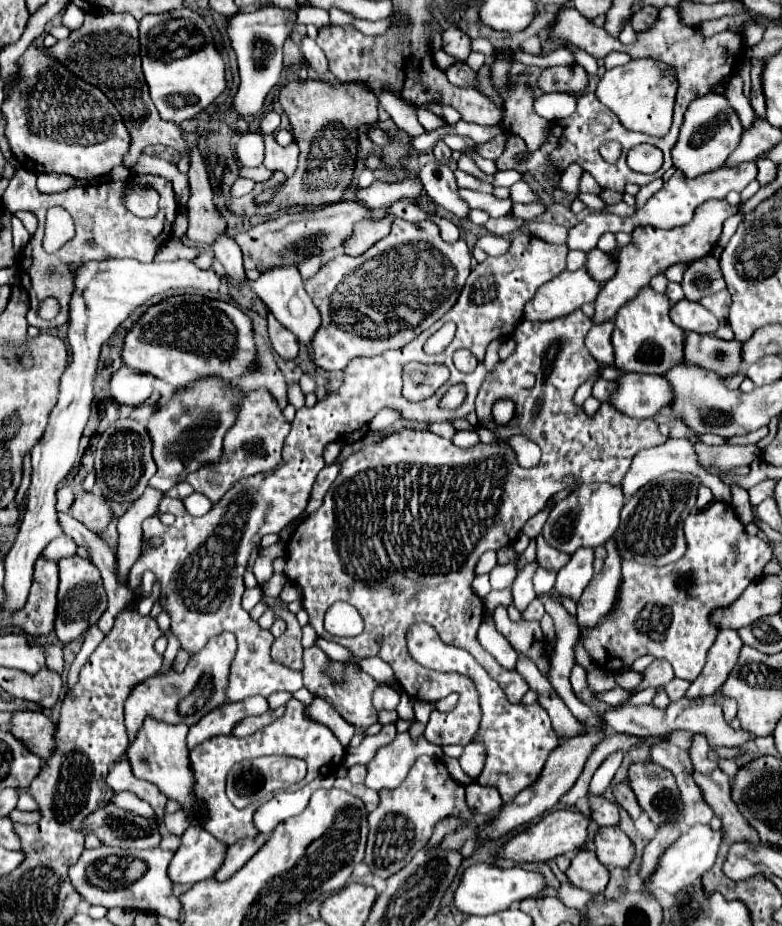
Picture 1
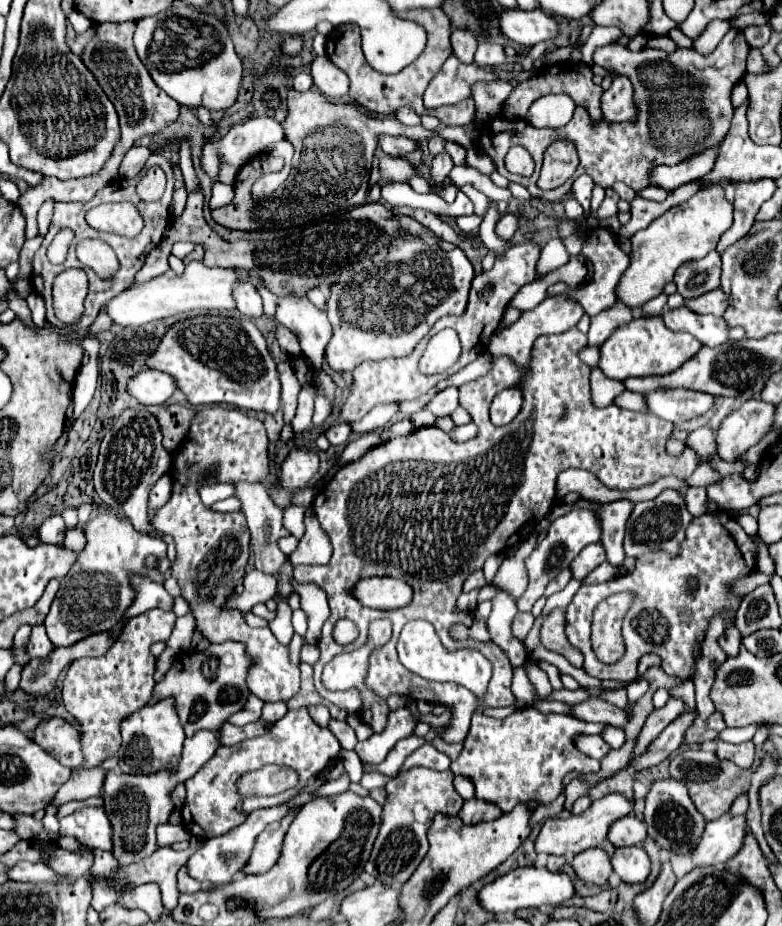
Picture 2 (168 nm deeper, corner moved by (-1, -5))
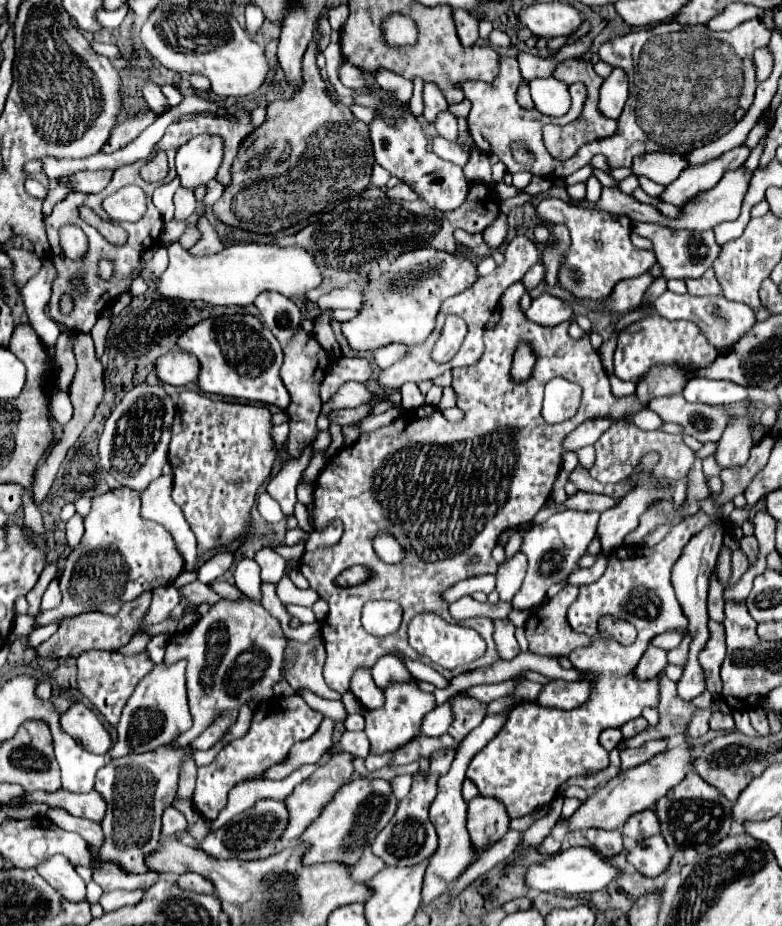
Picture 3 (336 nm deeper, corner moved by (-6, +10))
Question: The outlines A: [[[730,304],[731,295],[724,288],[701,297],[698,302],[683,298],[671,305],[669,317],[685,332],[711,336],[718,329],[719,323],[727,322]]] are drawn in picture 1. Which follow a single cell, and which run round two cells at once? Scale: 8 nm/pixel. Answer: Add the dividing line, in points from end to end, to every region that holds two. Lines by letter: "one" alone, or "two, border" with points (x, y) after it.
A: two, border (696, 302), (707, 308), (719, 322)

